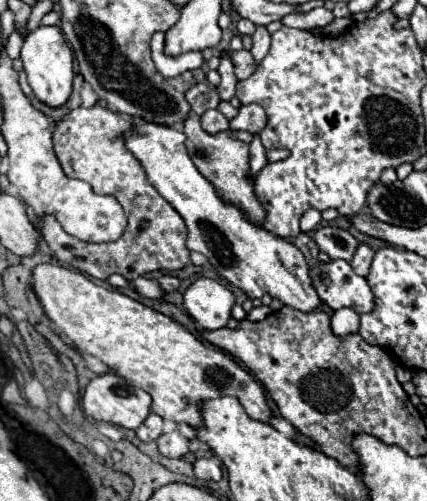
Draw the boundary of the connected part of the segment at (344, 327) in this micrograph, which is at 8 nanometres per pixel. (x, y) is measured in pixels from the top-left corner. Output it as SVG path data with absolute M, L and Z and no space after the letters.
M341 308L333 314L331 328L333 328L333 334L337 334L337 336L347 336L351 332L357 332L359 330L359 314L353 312L351 308Z

